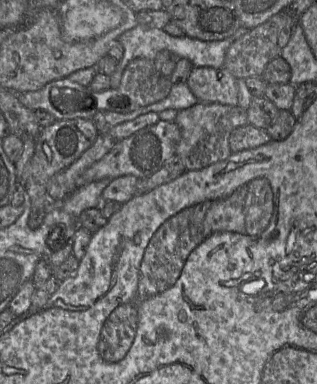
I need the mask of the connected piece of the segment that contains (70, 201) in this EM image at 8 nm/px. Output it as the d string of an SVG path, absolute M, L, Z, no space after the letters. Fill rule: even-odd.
M103 179L77 187L60 203L62 210L78 220L84 210L100 207L102 192L110 181L111 179Z

